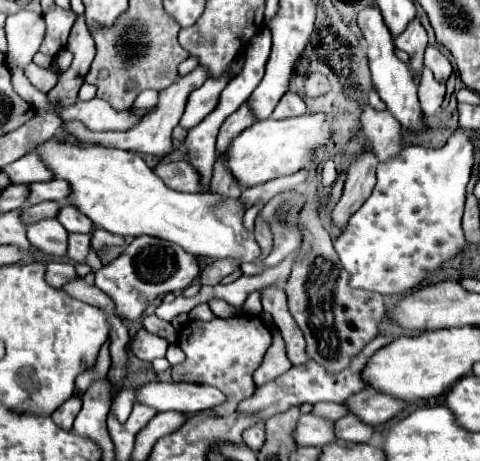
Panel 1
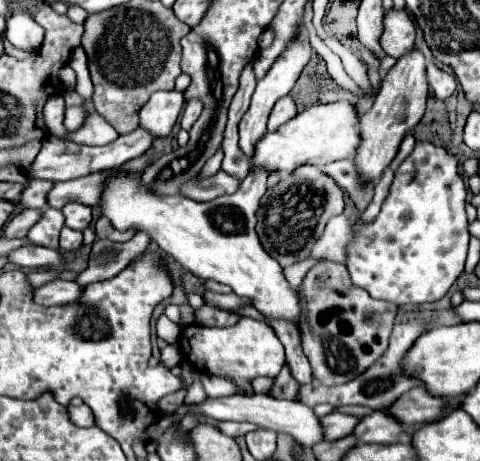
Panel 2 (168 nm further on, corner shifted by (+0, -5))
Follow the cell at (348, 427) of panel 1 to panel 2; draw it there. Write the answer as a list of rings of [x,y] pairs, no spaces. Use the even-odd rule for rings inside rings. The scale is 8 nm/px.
[[[373,411],[363,417],[357,427],[353,429],[353,437],[363,443],[395,443],[397,435],[401,433],[401,425],[385,415],[383,411]]]

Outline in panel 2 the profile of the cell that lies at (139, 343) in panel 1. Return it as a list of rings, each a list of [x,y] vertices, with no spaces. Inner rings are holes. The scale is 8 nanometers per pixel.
[[[167,345],[165,349],[161,349],[161,363],[165,365],[165,367],[175,367],[177,363],[181,361],[181,353],[179,353],[179,349],[175,347],[175,345]]]

